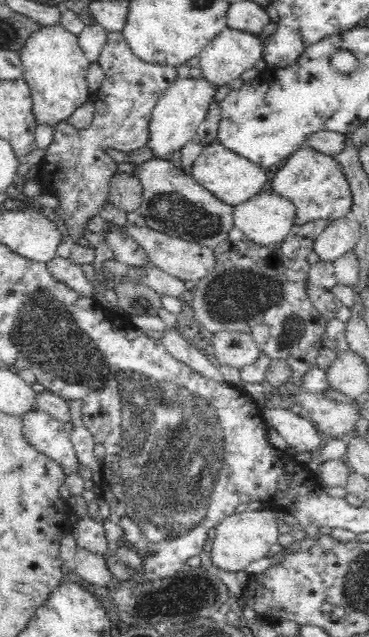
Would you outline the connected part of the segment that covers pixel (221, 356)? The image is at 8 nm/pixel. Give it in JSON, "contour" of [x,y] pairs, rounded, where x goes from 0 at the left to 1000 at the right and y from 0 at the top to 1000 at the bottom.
{"contour":[[[612,518],[580,523],[580,529],[558,542],[566,557],[593,575],[634,576],[634,579],[661,579],[680,573],[707,557],[702,543],[691,538],[686,526],[661,520]]]}

